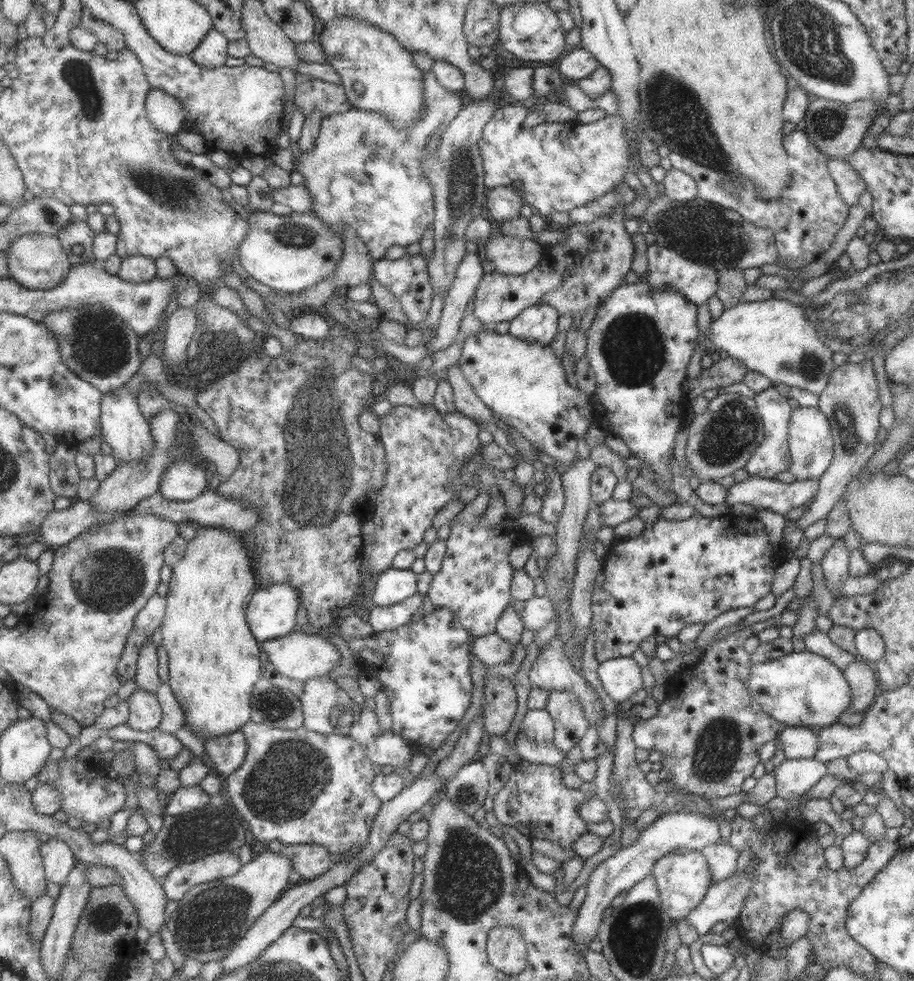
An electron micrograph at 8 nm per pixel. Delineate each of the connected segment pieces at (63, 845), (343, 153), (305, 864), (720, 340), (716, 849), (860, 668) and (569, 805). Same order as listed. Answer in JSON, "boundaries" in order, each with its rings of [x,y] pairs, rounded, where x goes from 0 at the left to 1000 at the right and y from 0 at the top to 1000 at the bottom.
{"boundaries":[[[[54,854],[46,859],[46,872],[54,898],[67,904],[71,903],[77,889],[85,879],[77,860],[67,855]]],[[[475,72],[464,73],[464,115],[452,130],[434,133],[428,128],[426,119],[416,114],[386,109],[383,113],[354,120],[347,148],[338,156],[328,155],[325,174],[334,181],[342,202],[342,213],[376,245],[376,234],[386,231],[397,247],[400,247],[406,263],[411,267],[422,264],[423,254],[430,250],[447,251],[462,247],[467,233],[475,230],[477,206],[475,192],[465,175],[463,164],[467,160],[469,141],[482,128],[490,130],[508,109],[504,94],[487,90]]],[[[329,860],[329,862],[316,862],[312,866],[316,873],[321,873],[322,887],[326,889],[330,898],[341,898],[353,893],[367,881],[362,867],[352,860]]],[[[841,303],[826,308],[809,307],[800,314],[792,314],[789,321],[776,331],[777,347],[782,357],[792,357],[798,364],[811,368],[819,377],[829,379],[848,391],[876,396],[896,403],[904,394],[909,378],[915,374],[910,358],[903,354],[897,341],[894,341],[889,329],[879,319],[879,313],[861,307]]],[[[795,858],[770,862],[765,869],[771,874],[776,882],[779,891],[777,901],[791,897],[803,890],[806,873],[810,870]]],[[[940,672],[933,673],[921,685],[932,709],[932,718],[927,725],[945,726],[962,705],[958,686]]],[[[572,775],[562,779],[557,795],[540,811],[542,834],[550,841],[561,842],[581,856],[592,854],[625,865],[629,854],[642,847],[642,839],[632,834],[631,821],[651,809],[619,803],[613,796],[613,790],[609,781],[583,780]]]]}

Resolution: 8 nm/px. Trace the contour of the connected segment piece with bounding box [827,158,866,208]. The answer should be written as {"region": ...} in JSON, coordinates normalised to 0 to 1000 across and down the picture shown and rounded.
{"region":[[[906,161],[905,173],[925,210],[930,212],[938,209],[940,200],[947,194],[942,179],[931,169],[927,169],[922,162]]]}

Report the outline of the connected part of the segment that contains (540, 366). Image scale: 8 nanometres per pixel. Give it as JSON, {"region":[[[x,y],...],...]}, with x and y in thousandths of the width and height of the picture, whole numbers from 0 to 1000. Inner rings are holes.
{"region":[[[537,333],[524,341],[511,344],[505,351],[500,371],[528,412],[546,424],[551,432],[565,436],[591,461],[606,467],[613,474],[623,475],[630,465],[631,446],[641,440],[647,430],[649,412],[646,405],[621,392],[614,367],[608,364],[605,356],[601,352],[572,347],[557,339],[542,339]]]}

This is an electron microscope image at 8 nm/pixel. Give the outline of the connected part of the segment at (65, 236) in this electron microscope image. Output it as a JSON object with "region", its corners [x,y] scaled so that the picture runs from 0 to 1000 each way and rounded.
{"region":[[[80,221],[71,232],[63,242],[73,257],[78,257],[82,272],[104,266],[103,245],[107,236],[95,225],[84,221]]]}

